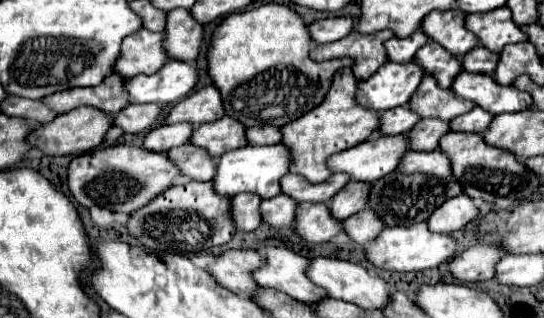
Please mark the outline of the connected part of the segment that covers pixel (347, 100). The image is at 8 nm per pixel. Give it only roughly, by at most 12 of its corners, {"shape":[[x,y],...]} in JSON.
{"shape":[[351,67],[333,75],[313,113],[281,127],[291,173],[331,175],[327,157],[375,133]]}

